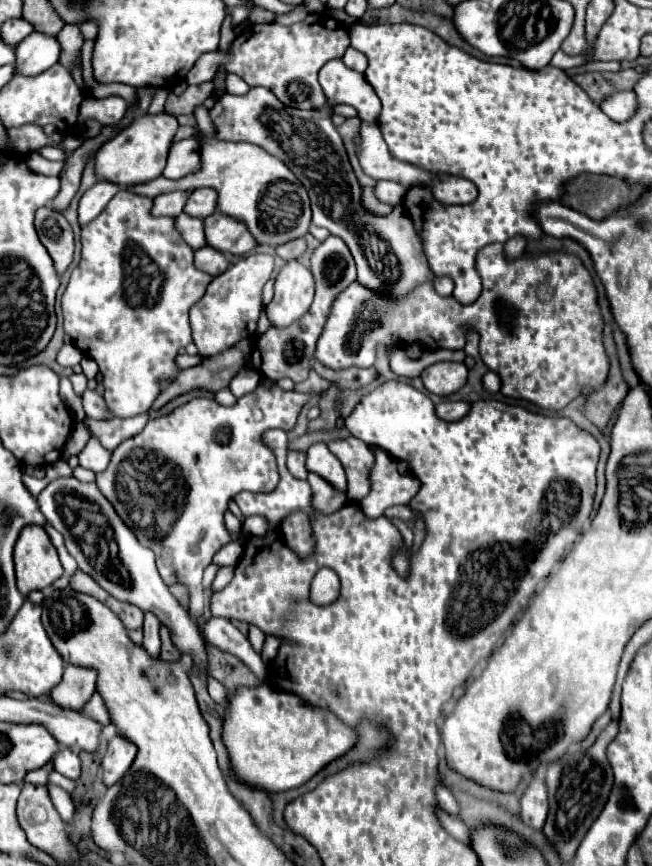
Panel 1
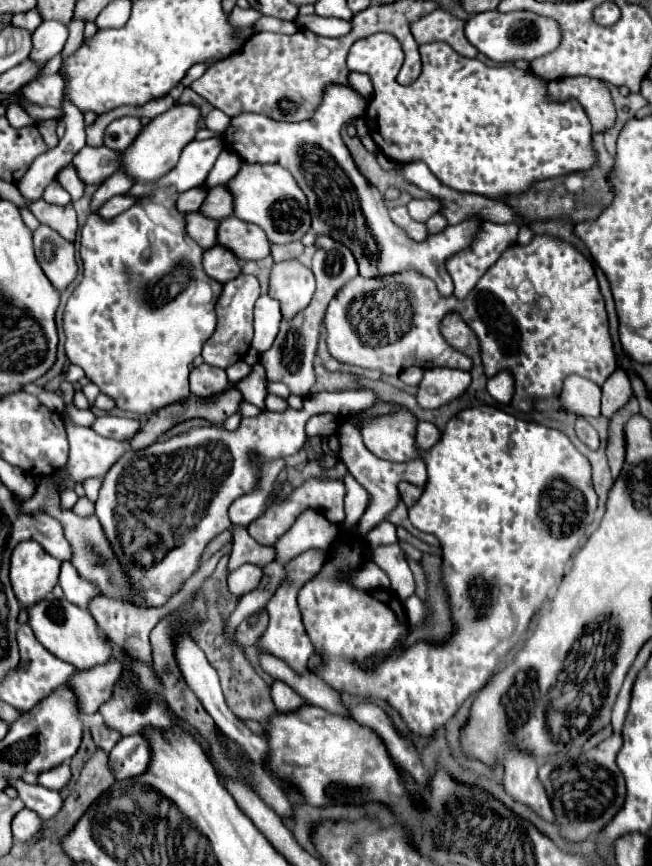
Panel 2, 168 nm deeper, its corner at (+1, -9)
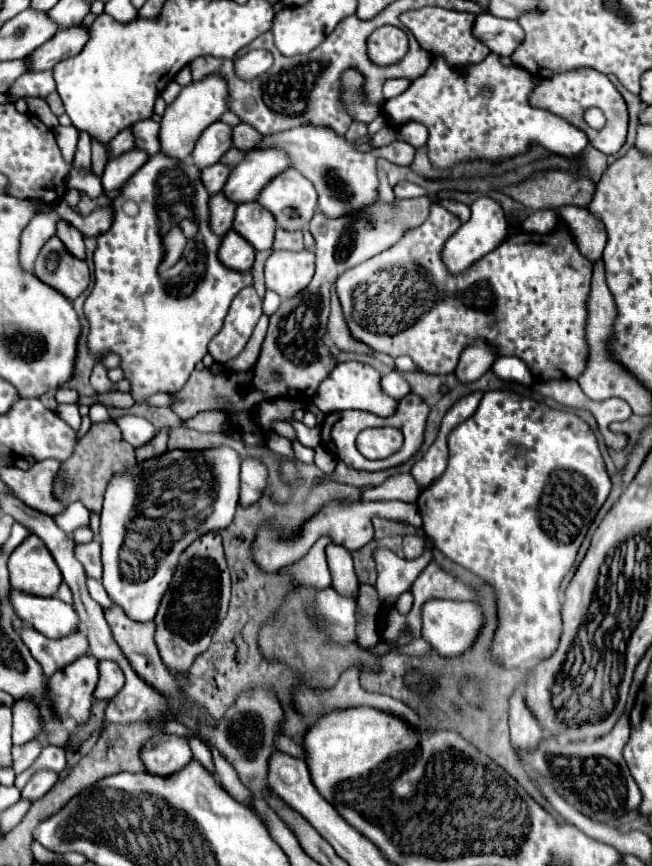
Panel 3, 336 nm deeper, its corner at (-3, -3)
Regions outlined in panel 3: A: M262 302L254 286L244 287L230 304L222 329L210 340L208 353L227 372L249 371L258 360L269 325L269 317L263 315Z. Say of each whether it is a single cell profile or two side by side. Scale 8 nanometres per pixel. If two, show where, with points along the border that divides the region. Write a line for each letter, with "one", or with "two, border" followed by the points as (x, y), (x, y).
A: two, border (262, 313), (241, 351), (222, 364)

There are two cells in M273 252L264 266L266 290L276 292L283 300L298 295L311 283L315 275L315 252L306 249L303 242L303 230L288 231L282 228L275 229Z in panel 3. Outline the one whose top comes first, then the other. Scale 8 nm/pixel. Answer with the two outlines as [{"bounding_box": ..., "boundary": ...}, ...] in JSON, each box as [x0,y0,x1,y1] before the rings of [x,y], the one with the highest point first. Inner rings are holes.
[{"bounding_box":[272,228,305,252],"boundary":[[[282,228],[275,229],[274,246],[272,250],[289,250],[292,252],[305,250],[303,230],[288,231]]]},{"bounding_box":[263,250,315,300],"boundary":[[[273,250],[263,274],[266,290],[276,292],[283,300],[290,299],[311,283],[315,275],[315,252]]]}]

